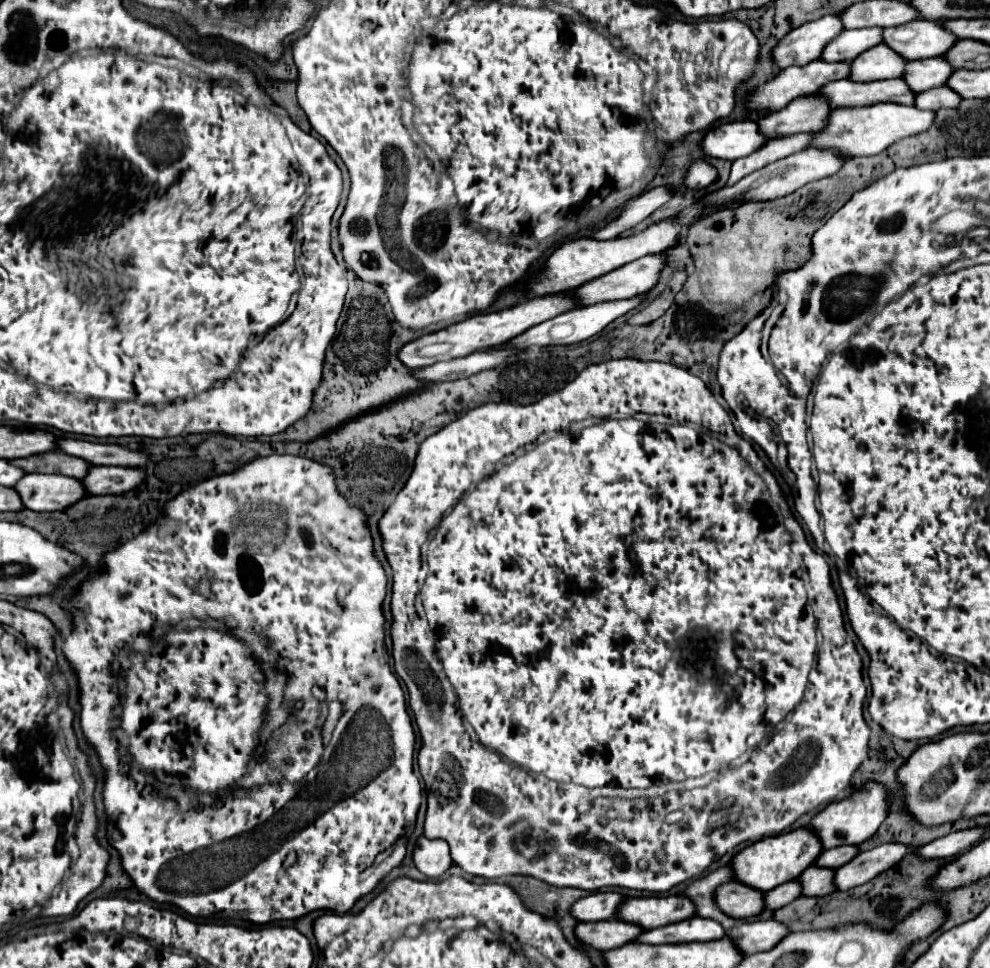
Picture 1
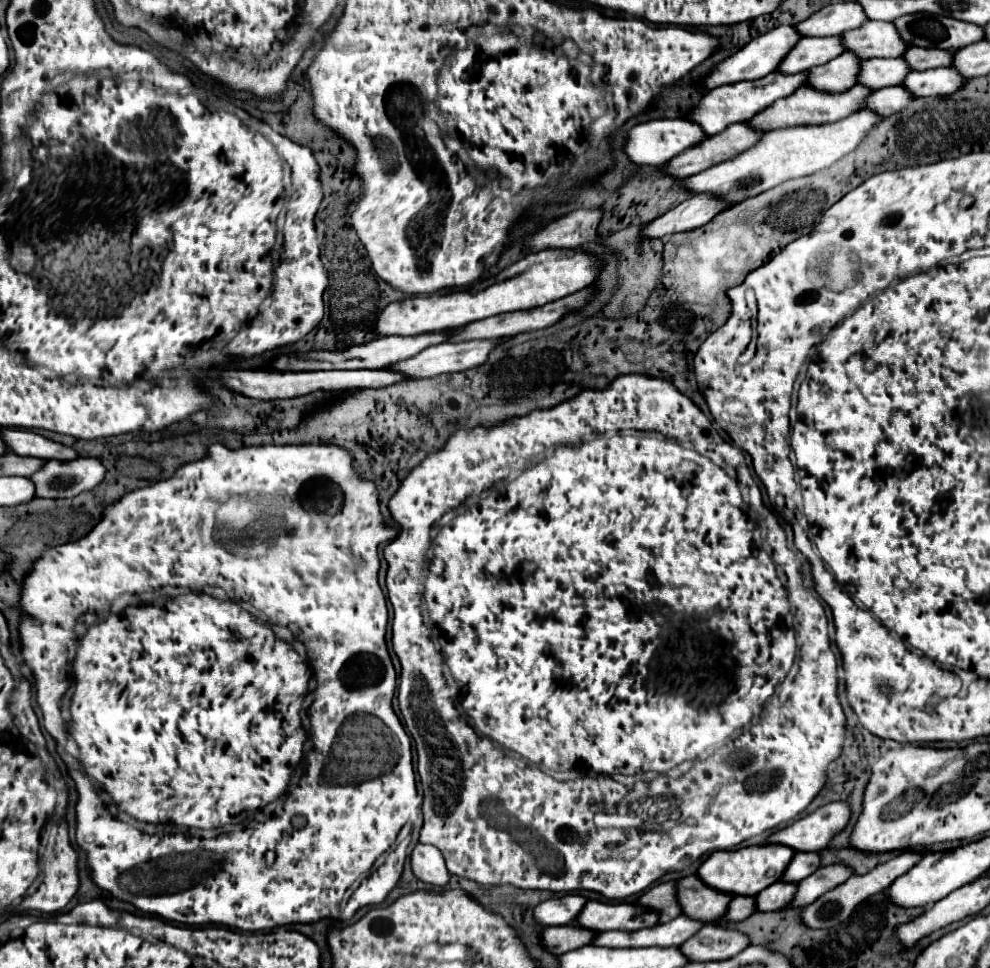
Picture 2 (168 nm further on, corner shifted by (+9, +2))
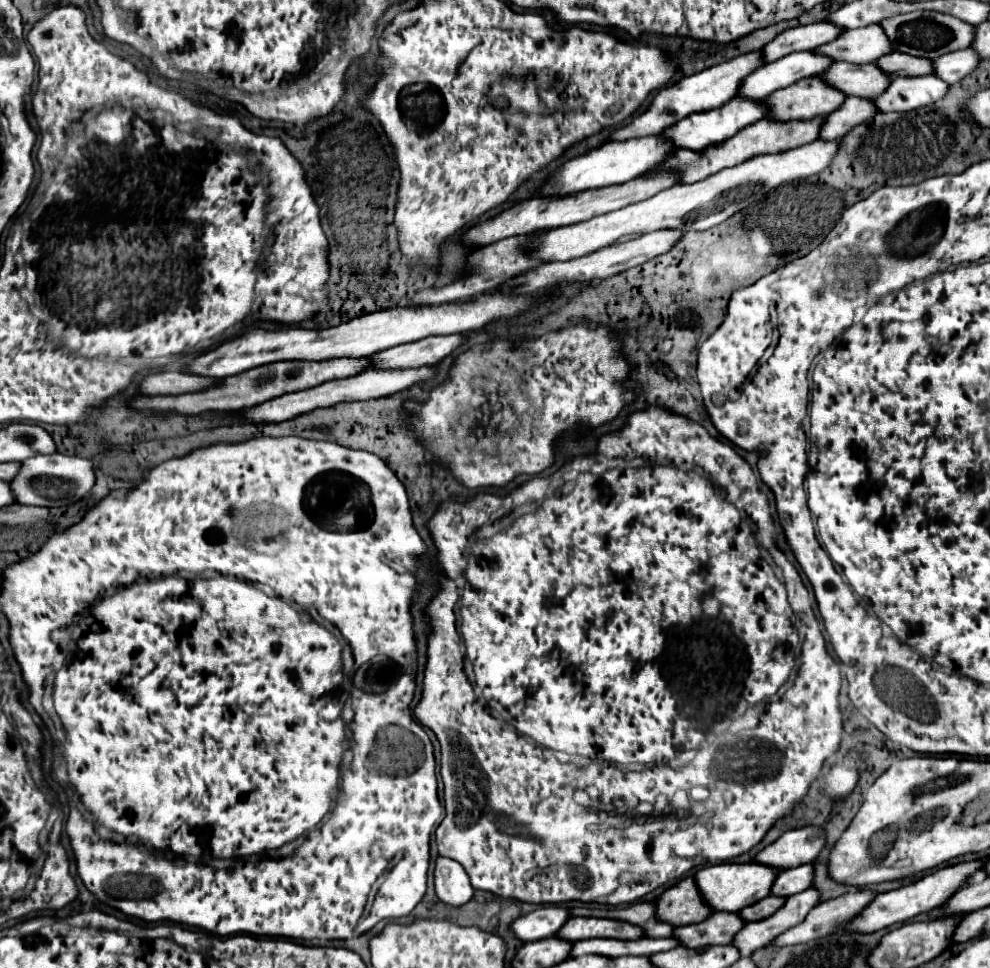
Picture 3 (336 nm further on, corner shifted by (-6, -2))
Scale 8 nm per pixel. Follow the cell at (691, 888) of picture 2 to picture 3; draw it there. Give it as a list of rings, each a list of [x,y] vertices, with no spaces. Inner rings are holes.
[[[692,877],[678,881],[656,899],[656,919],[674,927],[700,923],[710,913]]]

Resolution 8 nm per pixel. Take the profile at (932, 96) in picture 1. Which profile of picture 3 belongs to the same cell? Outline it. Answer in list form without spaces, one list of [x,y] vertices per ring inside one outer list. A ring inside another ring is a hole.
[[[846,97],[840,109],[828,115],[828,123],[824,123],[824,129],[820,131],[818,139],[834,141],[836,137],[842,137],[842,133],[848,133],[854,125],[864,123],[874,115],[876,115],[876,107],[872,101],[860,97]]]

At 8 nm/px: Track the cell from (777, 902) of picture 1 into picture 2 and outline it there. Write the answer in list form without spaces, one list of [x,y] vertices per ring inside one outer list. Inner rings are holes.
[[[735,895],[729,911],[725,915],[725,921],[743,921],[747,917],[751,917],[755,913],[755,897],[747,897],[747,895]]]

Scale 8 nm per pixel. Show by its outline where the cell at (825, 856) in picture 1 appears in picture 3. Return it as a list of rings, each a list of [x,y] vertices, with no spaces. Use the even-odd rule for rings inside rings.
[[[810,863],[788,869],[788,871],[780,871],[772,883],[770,893],[776,897],[790,897],[790,895],[796,895],[796,893],[808,889],[812,883],[812,871],[814,869]]]

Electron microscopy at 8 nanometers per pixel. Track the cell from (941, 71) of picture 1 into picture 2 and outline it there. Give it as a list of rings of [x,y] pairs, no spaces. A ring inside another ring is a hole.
[[[869,59],[861,63],[857,81],[877,91],[891,85],[903,85],[909,71],[911,69],[905,59]]]

